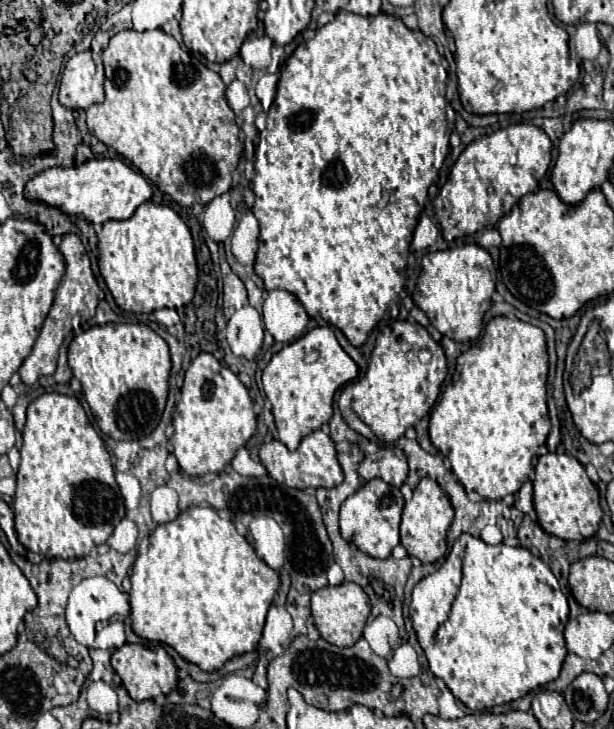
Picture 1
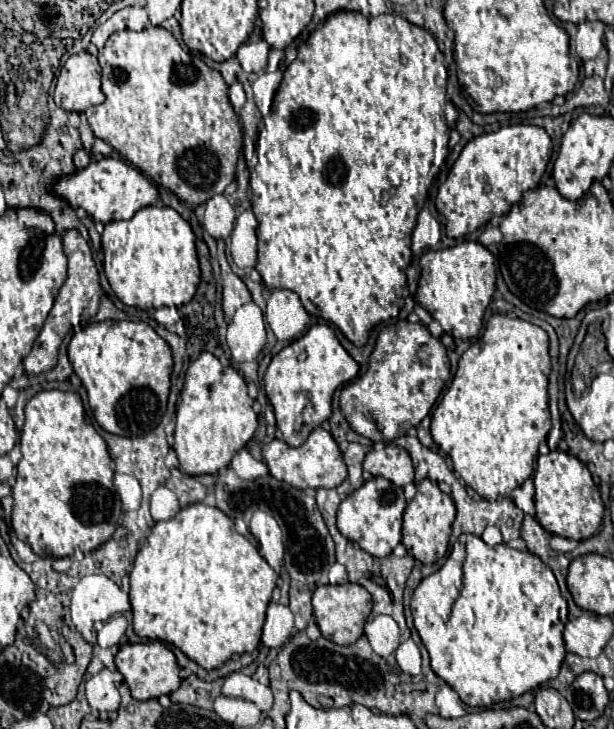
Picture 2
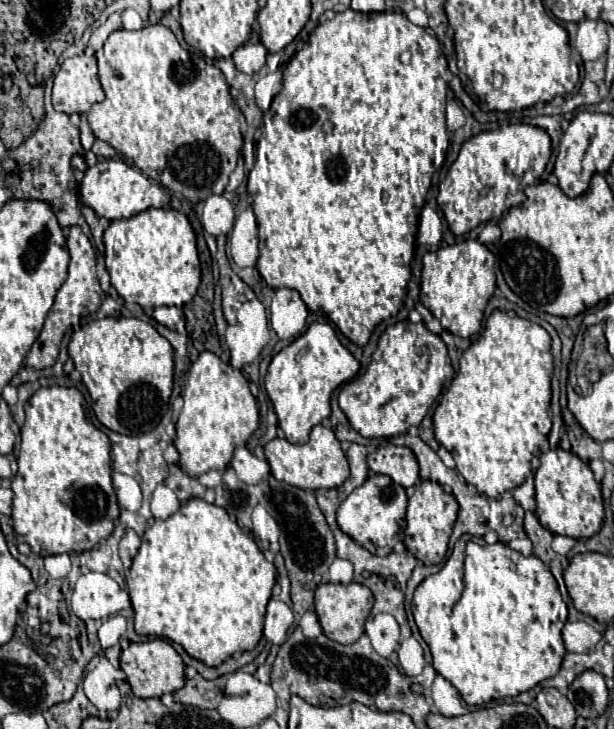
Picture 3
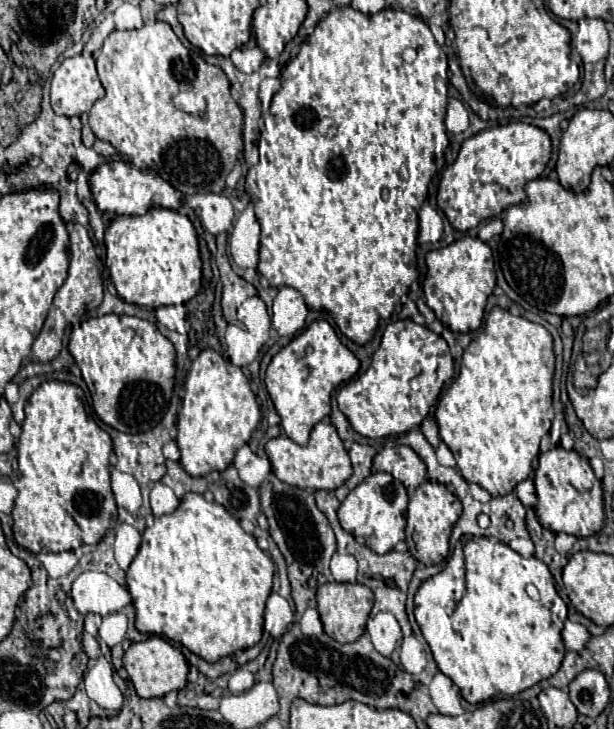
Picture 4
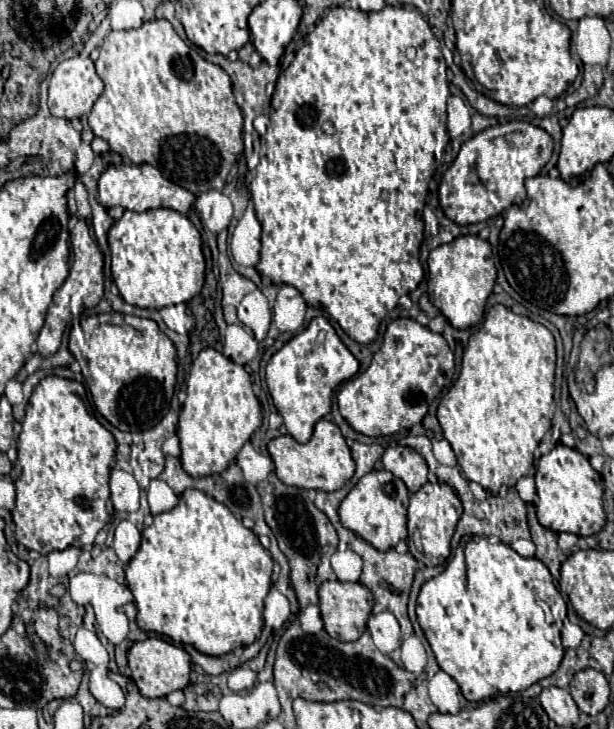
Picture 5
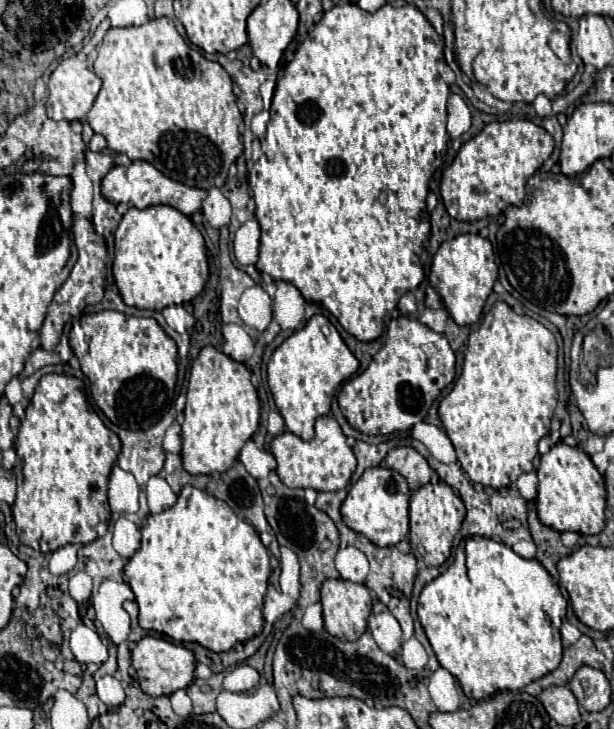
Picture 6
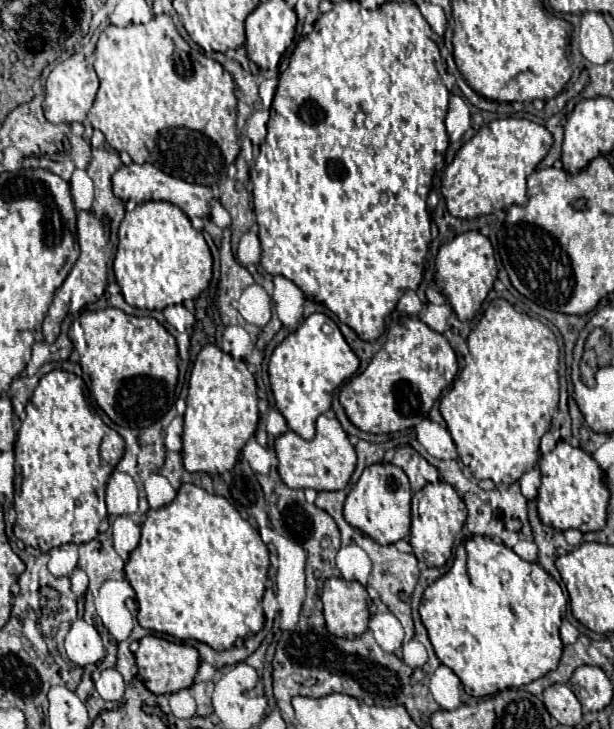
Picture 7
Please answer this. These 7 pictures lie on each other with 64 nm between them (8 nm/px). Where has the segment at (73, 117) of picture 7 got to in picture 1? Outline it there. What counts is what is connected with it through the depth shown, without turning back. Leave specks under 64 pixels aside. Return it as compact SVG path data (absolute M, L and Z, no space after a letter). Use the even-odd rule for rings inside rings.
M90 50L86 52L78 52L74 54L62 74L62 82L60 82L60 104L68 106L72 110L86 110L92 104L100 104L104 102L104 68L102 68L102 60L94 58Z

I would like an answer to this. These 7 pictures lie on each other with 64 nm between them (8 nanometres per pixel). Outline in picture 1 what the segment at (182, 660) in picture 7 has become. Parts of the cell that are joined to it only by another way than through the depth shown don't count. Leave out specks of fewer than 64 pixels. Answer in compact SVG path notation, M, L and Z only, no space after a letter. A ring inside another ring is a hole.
M124 644L112 654L112 668L114 672L122 678L124 688L128 690L130 698L136 702L142 700L152 700L160 694L168 694L170 690L176 688L178 676L176 676L176 666L170 654L162 646L144 646L144 644Z

